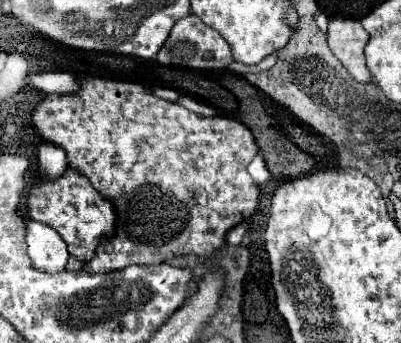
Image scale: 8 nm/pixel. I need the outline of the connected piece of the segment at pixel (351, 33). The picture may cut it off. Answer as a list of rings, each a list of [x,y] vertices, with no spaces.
[[[334,18],[328,24],[330,50],[348,70],[348,74],[362,84],[372,82],[372,74],[366,68],[366,58],[364,58],[364,46],[368,44],[368,40],[370,36],[358,20]]]

